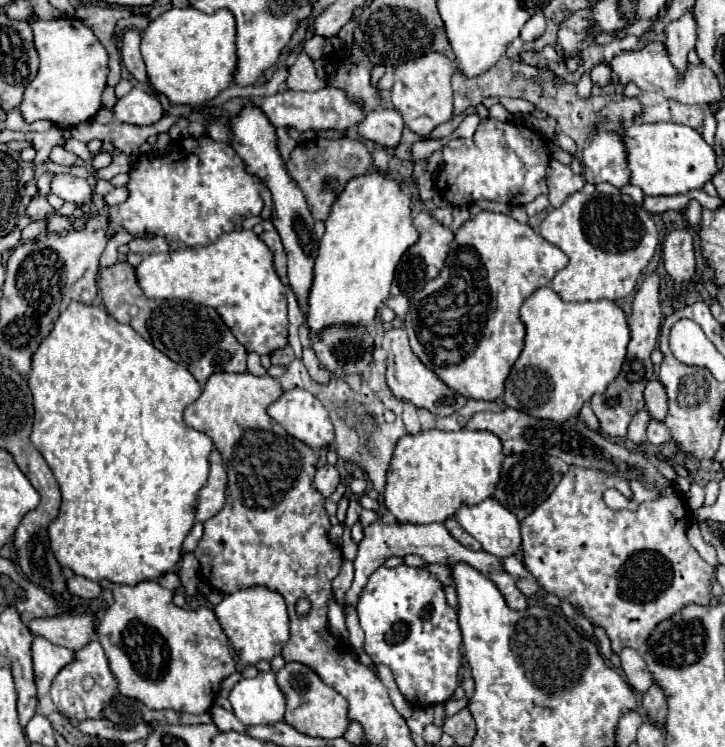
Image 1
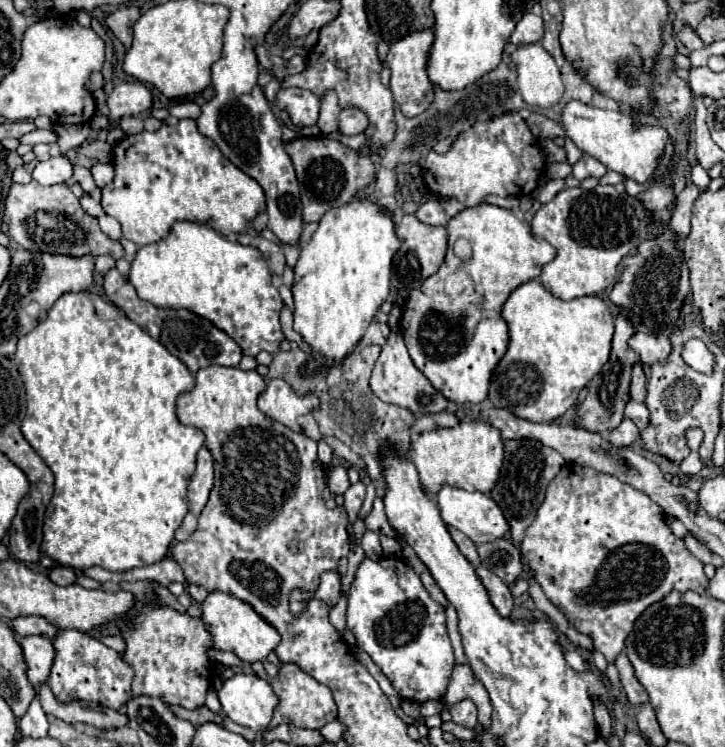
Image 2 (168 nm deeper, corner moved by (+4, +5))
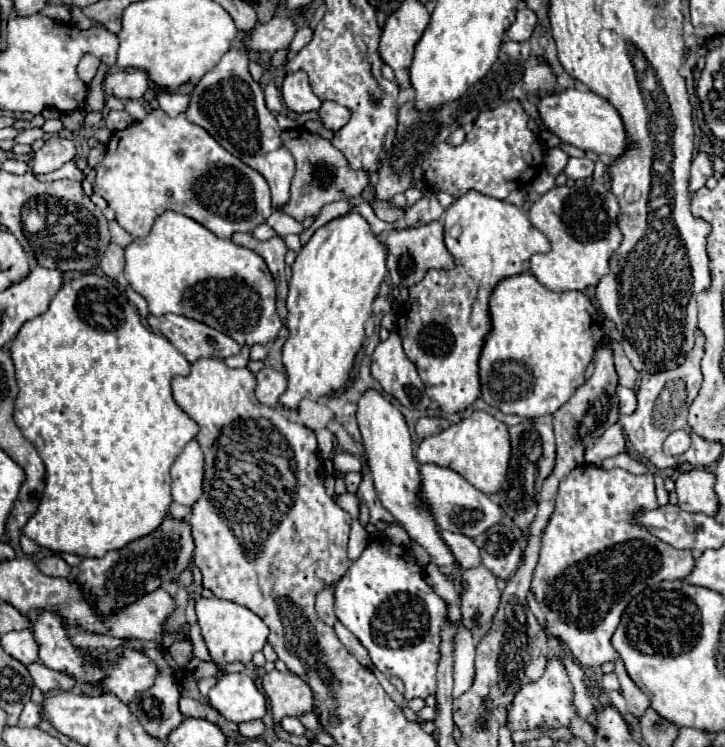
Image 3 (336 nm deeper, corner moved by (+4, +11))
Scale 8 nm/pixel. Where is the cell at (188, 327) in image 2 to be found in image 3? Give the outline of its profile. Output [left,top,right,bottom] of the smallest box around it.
[147,315,241,363]

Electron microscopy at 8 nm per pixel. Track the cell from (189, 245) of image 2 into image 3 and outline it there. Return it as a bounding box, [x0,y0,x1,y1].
[125,211,283,345]

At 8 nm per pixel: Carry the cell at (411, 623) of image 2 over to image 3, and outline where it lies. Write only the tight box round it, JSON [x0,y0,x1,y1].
[335,539,447,699]

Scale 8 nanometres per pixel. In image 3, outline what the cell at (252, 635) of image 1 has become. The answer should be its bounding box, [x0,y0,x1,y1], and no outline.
[195,597,269,665]

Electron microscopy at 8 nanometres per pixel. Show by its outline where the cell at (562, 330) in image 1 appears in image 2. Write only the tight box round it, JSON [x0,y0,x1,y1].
[487,279,613,423]

